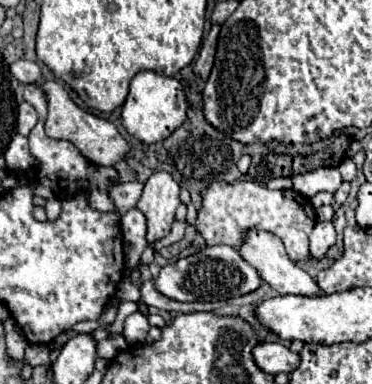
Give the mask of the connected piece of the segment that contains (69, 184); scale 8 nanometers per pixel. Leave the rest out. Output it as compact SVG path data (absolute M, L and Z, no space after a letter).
M27 84L25 86L25 100L37 110L37 126L31 130L29 134L29 148L31 148L31 154L39 160L39 166L33 168L35 172L35 178L39 182L45 182L47 186L51 186L59 196L65 196L69 192L75 192L79 186L83 186L85 190L89 190L89 202L91 202L91 208L95 210L101 210L101 212L111 212L115 210L115 206L111 204L111 200L107 198L107 190L117 182L117 172L113 168L107 168L107 166L97 166L97 164L91 164L71 142L67 140L53 140L49 138L45 132L43 132L43 124L45 124L45 116L47 116L47 102L45 102L45 96L43 92L39 90L37 84Z

